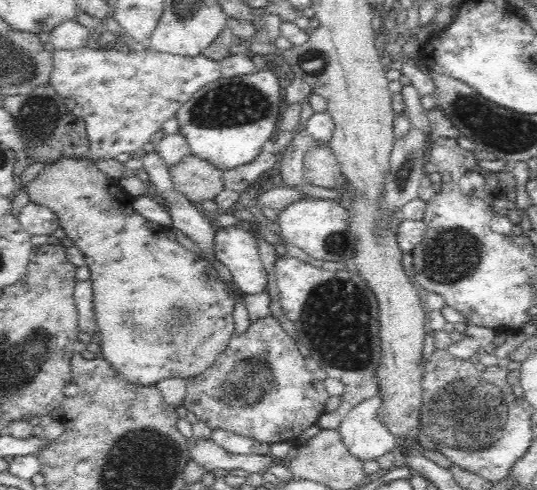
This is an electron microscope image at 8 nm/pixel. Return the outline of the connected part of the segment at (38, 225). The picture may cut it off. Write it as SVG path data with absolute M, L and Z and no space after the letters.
M30 201L18 213L18 220L33 235L53 235L60 227L59 218L54 211L44 205Z

